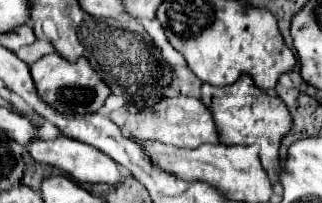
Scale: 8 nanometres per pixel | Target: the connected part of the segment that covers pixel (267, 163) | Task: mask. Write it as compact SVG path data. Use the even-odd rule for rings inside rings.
M239 77L231 87L211 87L203 85L201 89L201 101L205 107L211 111L219 141L223 145L259 145L259 157L263 163L263 169L267 171L273 187L279 185L279 175L281 175L281 161L279 161L279 147L283 137L291 131L291 113L283 105L279 97L271 97L255 83L251 77Z

